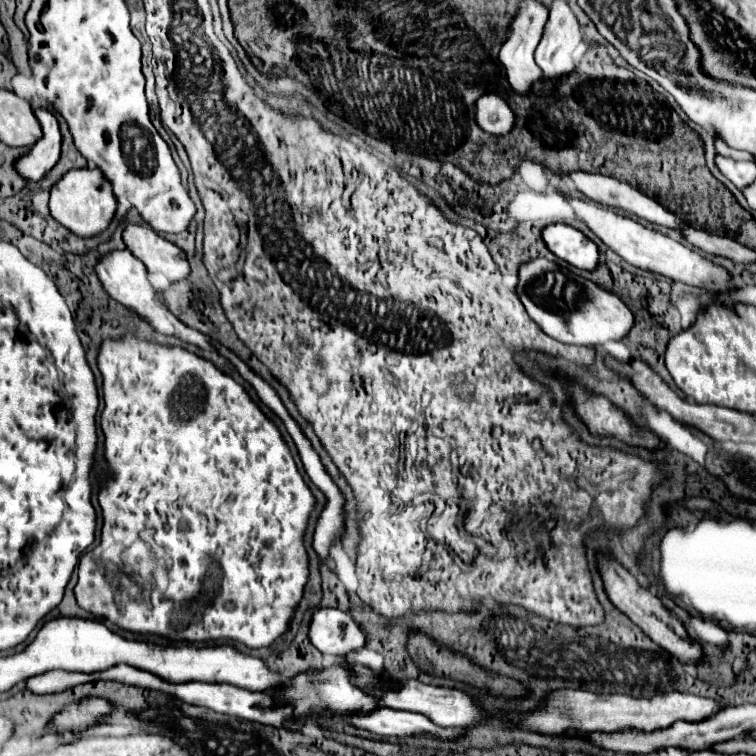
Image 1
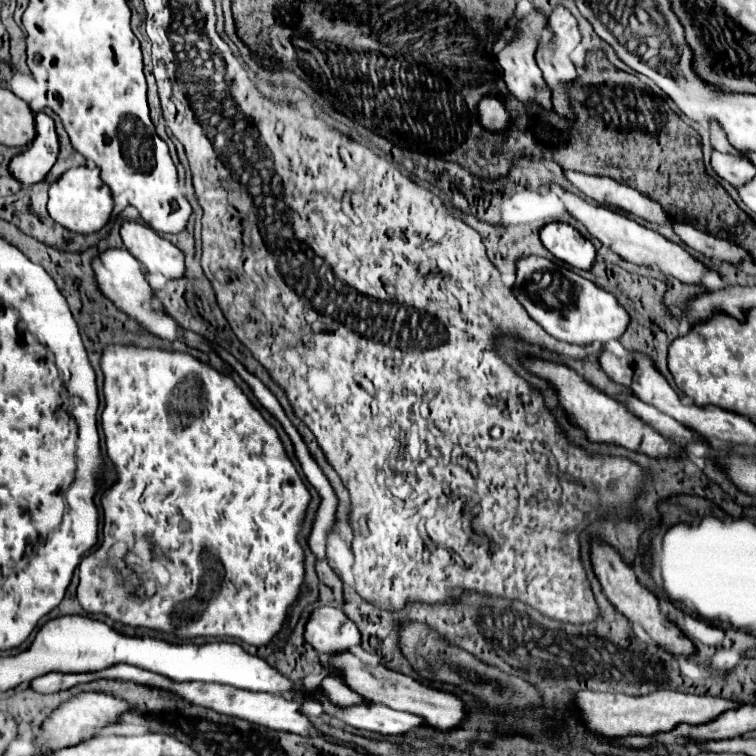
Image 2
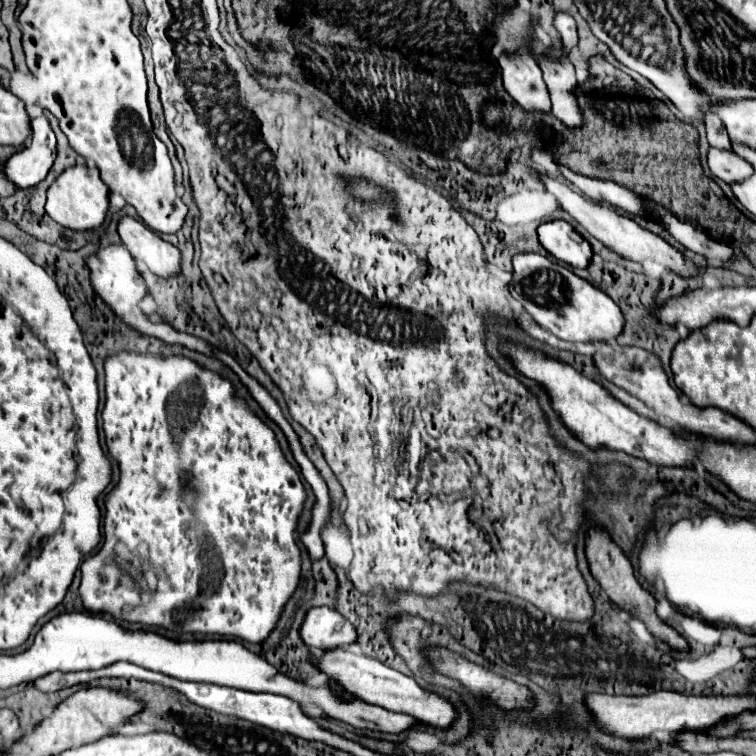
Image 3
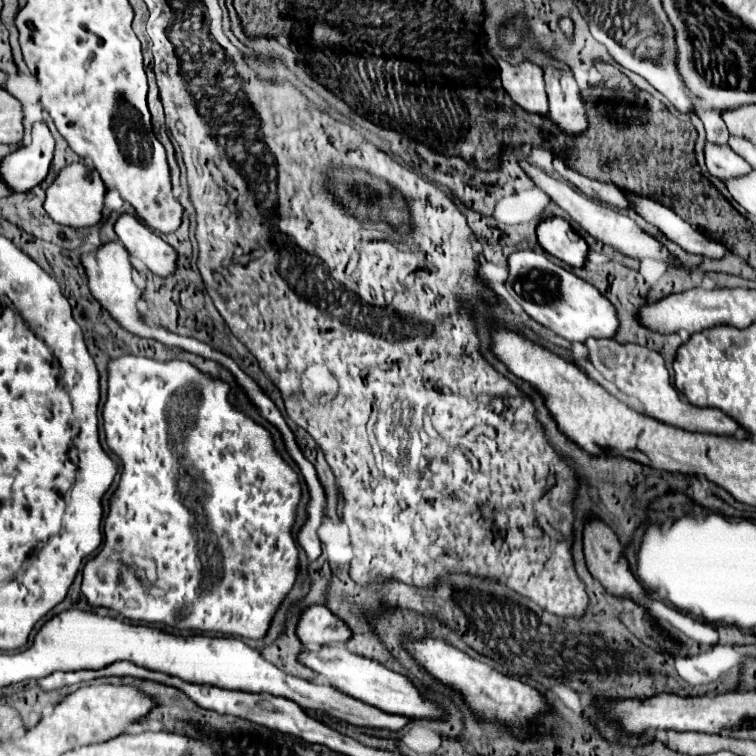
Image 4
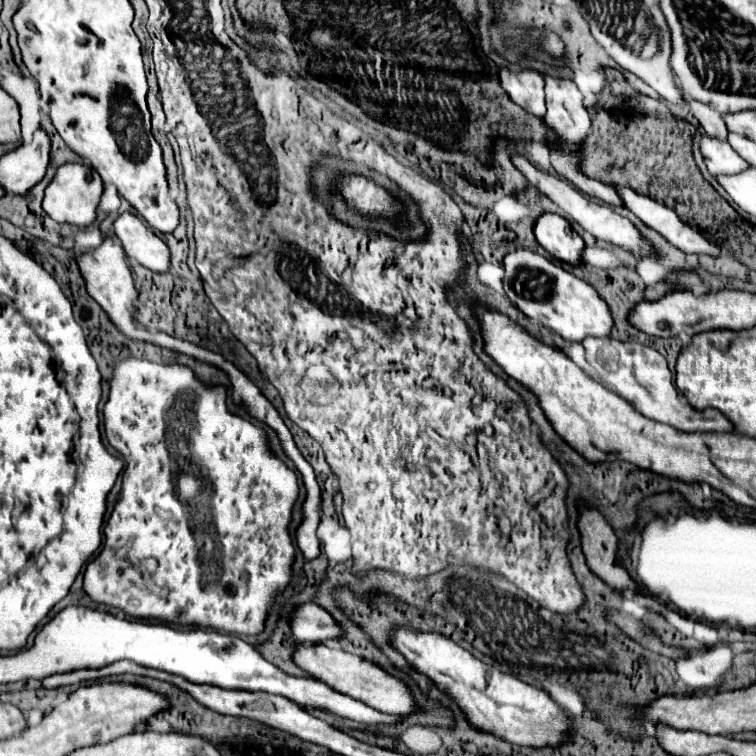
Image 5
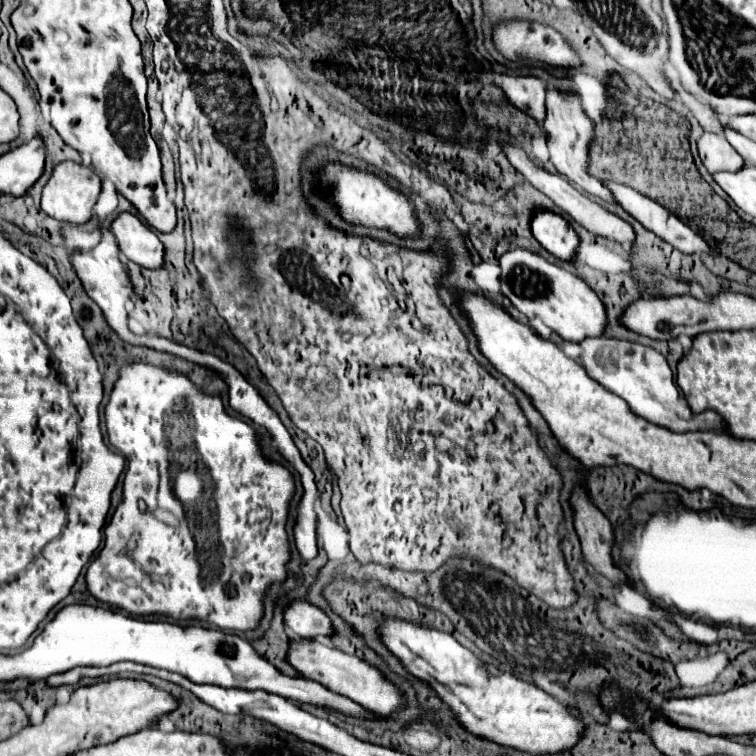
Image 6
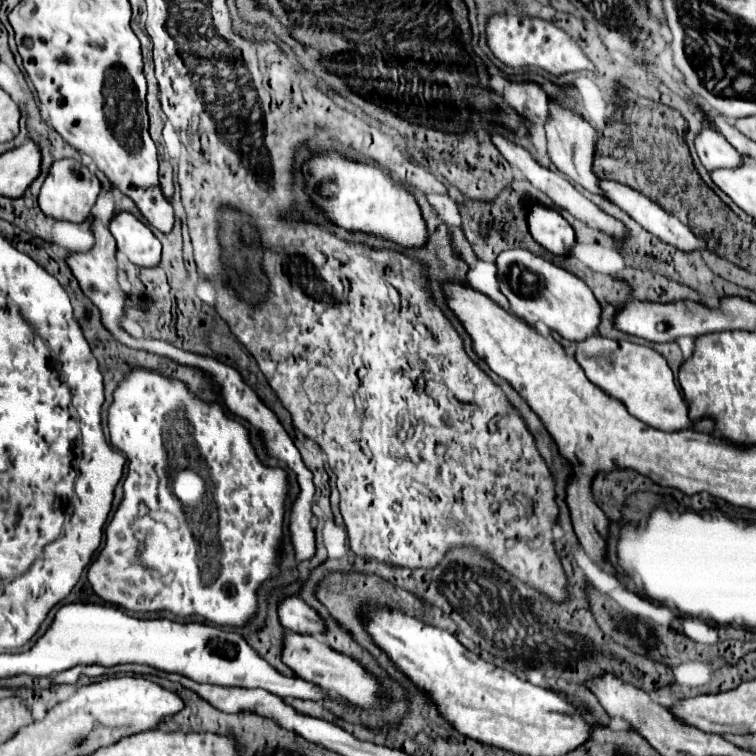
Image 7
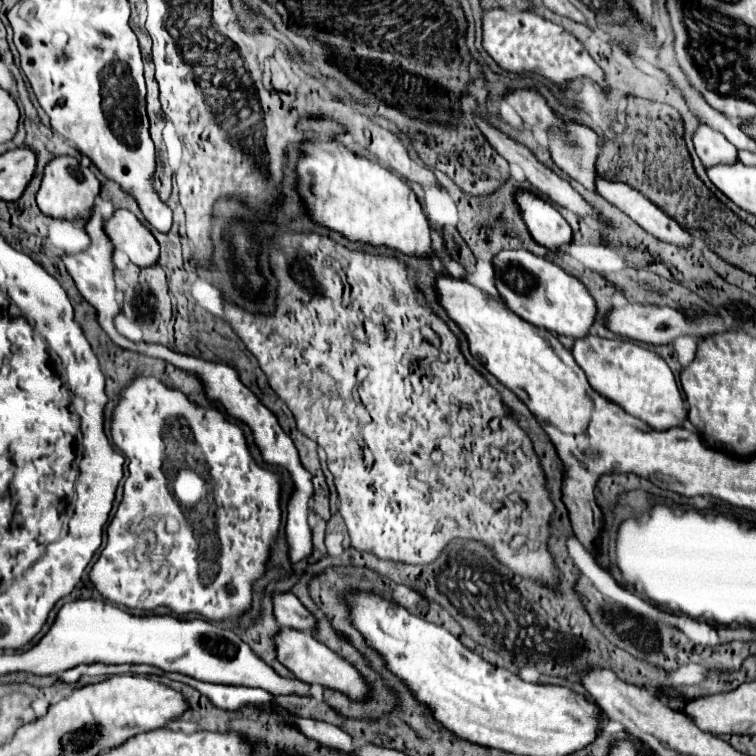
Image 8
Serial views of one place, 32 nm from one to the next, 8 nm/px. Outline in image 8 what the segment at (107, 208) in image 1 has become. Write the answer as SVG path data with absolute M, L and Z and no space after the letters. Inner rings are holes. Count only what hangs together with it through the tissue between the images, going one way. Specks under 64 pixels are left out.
M56 156L52 158L42 174L42 184L36 194L36 204L38 208L52 218L64 218L64 220L76 220L78 212L92 210L94 198L100 192L100 182L92 174L90 168L80 166L80 162L72 156Z

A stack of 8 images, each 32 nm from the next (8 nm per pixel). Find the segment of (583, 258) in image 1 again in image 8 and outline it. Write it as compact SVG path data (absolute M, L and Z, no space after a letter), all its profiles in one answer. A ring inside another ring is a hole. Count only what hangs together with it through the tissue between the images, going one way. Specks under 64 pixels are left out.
M516 190L514 204L520 210L528 232L542 246L554 250L560 244L568 244L572 240L572 230L568 222L550 202L542 200L532 192Z

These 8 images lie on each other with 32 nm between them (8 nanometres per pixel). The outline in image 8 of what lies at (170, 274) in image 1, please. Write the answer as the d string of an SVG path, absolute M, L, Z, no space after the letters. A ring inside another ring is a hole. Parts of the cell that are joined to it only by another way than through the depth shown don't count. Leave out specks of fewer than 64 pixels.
M114 210L104 220L104 232L112 240L114 250L126 252L136 266L152 266L160 256L160 246L152 232L128 210Z

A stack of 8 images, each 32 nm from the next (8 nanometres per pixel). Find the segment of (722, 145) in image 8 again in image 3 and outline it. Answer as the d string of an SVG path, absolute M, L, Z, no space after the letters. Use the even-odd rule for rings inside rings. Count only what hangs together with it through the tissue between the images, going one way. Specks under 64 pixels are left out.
M712 146L708 148L708 168L716 178L728 184L732 184L732 180L744 180L744 176L752 176L754 172L744 158L730 150L718 150Z

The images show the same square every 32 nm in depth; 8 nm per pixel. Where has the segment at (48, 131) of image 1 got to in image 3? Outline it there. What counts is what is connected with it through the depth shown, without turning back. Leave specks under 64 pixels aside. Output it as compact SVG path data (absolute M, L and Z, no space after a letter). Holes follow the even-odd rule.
M40 116L32 122L32 128L32 144L12 154L4 164L6 178L18 190L32 188L38 182L42 182L56 158L56 138L50 128L50 122L44 116Z

